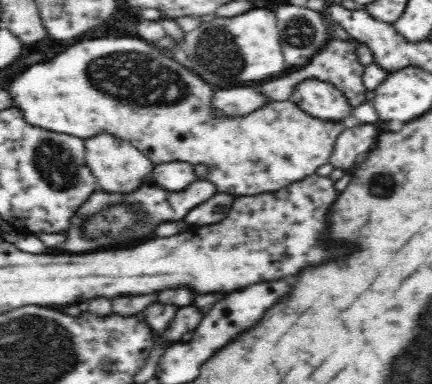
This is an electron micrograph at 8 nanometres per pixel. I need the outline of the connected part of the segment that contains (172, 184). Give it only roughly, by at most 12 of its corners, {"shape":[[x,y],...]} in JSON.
{"shape":[[188,162],[158,164],[150,177],[166,191],[197,180]]}

